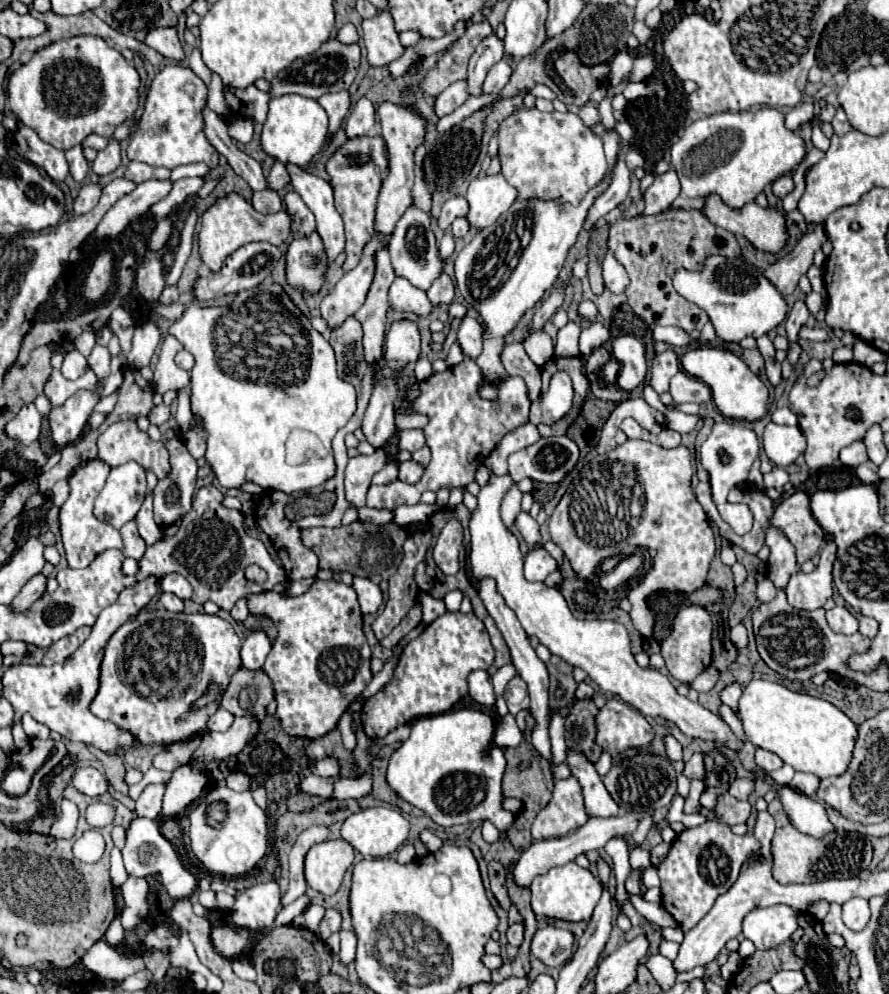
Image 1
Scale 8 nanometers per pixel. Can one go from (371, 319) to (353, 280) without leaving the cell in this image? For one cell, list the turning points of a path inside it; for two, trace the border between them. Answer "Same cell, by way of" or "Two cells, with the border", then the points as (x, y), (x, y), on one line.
Two cells, with the border (354, 316), (355, 312), (365, 303), (376, 274), (375, 256), (382, 246)

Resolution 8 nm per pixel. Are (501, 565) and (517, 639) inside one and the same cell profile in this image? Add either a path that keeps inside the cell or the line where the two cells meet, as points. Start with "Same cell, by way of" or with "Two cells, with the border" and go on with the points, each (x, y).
Two cells, with the border (477, 582), (485, 578), (494, 578), (496, 580), (497, 590), (502, 594), (506, 605), (517, 615), (518, 621), (520, 621), (524, 631), (529, 636)

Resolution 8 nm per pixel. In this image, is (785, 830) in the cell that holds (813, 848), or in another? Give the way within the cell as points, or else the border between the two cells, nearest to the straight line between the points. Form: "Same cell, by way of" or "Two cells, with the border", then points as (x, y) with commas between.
Same cell, by way of (799, 840)

